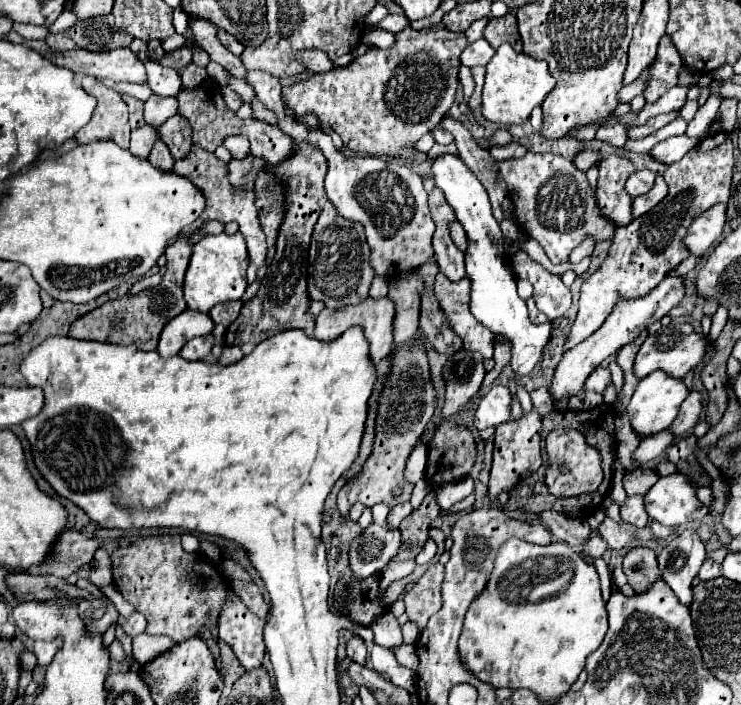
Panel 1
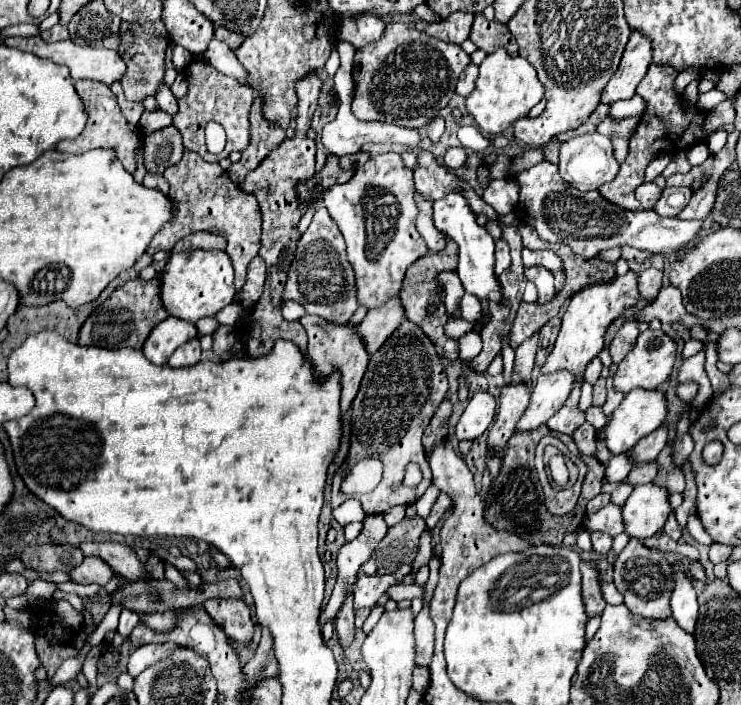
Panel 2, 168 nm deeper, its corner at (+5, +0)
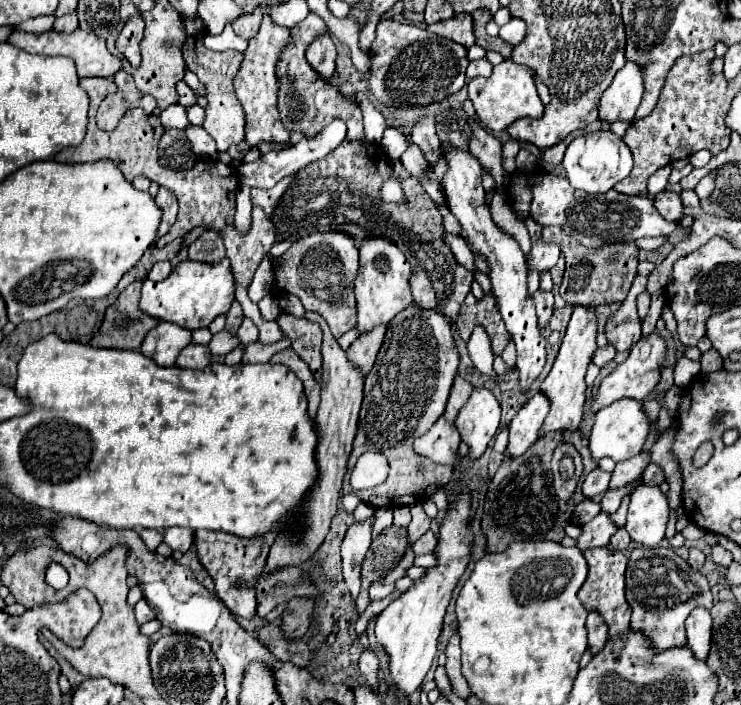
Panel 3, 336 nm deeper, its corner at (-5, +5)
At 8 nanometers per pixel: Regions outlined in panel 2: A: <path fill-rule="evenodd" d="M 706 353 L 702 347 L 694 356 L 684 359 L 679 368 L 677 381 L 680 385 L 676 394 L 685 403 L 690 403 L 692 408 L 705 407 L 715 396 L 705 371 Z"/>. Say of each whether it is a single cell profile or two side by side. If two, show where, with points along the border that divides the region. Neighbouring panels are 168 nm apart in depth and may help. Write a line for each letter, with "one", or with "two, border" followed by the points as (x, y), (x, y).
A: two, border (680, 383), (692, 380), (698, 385), (698, 392), (691, 404)

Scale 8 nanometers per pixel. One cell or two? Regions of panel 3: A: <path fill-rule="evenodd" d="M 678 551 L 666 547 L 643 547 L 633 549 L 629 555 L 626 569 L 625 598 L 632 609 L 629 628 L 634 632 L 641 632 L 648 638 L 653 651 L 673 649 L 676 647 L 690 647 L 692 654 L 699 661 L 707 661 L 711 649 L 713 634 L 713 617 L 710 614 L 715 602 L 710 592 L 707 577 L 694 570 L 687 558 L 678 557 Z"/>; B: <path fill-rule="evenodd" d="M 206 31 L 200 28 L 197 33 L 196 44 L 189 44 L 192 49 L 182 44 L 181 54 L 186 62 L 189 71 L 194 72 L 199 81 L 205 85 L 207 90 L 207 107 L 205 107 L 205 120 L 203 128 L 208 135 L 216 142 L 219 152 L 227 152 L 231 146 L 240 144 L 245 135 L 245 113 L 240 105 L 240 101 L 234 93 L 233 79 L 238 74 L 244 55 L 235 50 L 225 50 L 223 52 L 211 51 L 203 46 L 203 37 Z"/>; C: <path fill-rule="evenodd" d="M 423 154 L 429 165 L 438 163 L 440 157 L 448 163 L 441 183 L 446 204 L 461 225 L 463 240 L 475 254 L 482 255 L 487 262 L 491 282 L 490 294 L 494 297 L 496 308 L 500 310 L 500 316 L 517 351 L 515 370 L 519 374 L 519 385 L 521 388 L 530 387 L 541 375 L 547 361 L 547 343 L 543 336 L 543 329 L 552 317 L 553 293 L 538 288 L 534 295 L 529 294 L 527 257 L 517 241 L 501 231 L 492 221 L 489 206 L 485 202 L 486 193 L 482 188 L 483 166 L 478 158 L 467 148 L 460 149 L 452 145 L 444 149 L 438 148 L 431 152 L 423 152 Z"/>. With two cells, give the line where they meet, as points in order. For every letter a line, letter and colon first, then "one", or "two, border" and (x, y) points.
A: two, border (709, 610), (698, 606), (685, 619), (684, 628), (687, 645)
B: one
C: two, border (534, 295), (537, 324), (542, 330)

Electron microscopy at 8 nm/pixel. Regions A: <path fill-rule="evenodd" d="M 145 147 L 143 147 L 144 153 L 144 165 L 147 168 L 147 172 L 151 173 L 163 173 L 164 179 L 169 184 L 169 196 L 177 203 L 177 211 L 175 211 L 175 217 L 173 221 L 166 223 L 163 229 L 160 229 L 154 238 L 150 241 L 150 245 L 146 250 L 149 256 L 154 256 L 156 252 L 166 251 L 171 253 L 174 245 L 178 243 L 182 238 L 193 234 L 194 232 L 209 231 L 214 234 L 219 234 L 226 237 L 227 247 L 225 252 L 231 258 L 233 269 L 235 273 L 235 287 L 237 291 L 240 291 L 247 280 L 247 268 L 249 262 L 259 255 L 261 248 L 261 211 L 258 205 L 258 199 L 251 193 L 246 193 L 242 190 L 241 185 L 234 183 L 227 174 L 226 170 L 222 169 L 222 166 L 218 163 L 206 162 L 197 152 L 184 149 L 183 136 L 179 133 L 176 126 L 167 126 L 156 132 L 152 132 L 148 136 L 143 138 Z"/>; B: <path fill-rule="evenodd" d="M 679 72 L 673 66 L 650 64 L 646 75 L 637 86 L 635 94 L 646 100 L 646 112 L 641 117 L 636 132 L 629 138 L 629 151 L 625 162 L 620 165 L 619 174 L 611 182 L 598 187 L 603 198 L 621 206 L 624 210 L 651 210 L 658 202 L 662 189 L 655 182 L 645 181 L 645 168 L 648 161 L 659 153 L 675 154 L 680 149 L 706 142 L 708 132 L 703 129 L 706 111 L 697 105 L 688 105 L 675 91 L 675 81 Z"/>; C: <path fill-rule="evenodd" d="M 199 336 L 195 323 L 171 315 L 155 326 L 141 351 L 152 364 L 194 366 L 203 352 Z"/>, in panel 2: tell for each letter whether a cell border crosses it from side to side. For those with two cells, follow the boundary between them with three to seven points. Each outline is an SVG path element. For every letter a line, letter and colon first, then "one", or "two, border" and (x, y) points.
A: two, border (184, 149), (181, 158), (175, 164), (170, 165), (163, 173)
B: two, border (645, 181), (634, 189), (634, 196), (642, 208)
C: two, border (198, 337), (182, 343), (167, 358), (167, 363)

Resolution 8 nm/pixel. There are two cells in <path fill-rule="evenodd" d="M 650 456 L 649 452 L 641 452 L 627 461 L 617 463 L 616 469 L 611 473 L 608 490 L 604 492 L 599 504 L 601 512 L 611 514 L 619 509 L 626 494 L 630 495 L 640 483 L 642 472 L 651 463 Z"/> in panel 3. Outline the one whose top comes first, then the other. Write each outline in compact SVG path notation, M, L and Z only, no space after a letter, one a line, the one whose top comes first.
M641 452L627 461L621 461L615 466L611 479L608 484L608 490L621 489L629 483L640 480L642 472L649 465L650 453Z
M640 480L629 483L628 485L621 487L621 489L606 490L604 492L604 497L602 497L600 502L601 512L606 514L615 513L619 509L622 499L626 494L631 494L633 489L640 483Z

